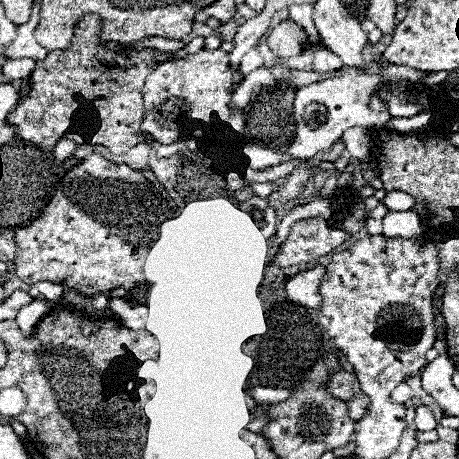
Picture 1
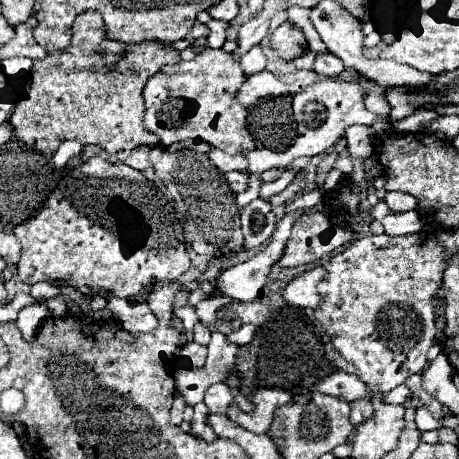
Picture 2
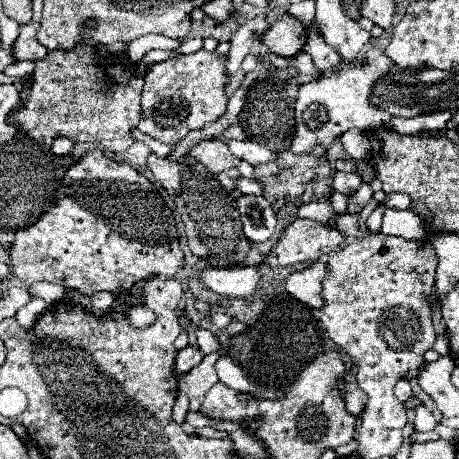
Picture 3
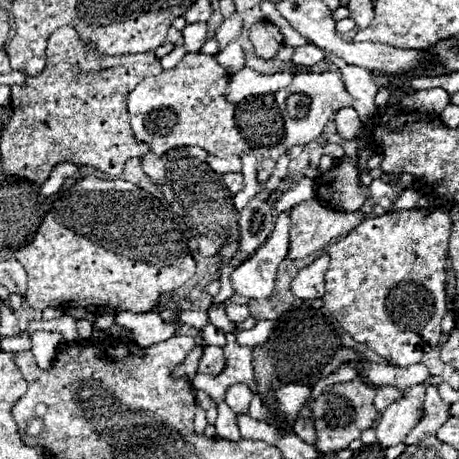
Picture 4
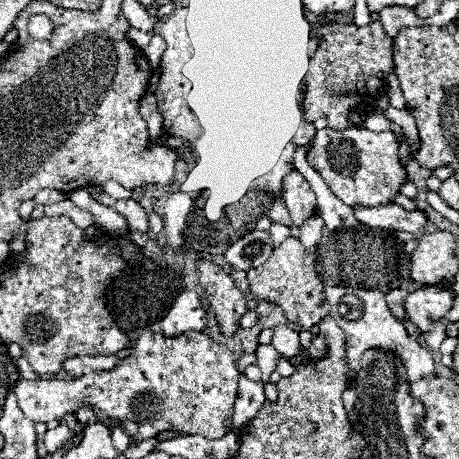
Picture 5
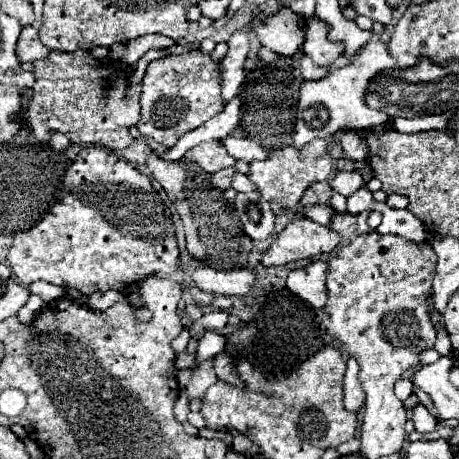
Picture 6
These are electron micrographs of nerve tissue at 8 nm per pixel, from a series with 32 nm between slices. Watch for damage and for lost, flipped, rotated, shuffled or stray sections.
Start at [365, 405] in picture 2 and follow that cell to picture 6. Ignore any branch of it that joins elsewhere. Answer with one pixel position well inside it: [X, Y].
[355, 398]

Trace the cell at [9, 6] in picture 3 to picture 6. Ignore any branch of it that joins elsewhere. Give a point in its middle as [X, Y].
[13, 4]

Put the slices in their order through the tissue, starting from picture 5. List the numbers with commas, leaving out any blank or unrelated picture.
5, 6, 3, 1, 2, 4

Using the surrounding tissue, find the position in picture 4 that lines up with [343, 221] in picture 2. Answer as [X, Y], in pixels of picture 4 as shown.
[341, 207]

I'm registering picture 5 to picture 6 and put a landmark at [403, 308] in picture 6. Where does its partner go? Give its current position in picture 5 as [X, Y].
[166, 409]

